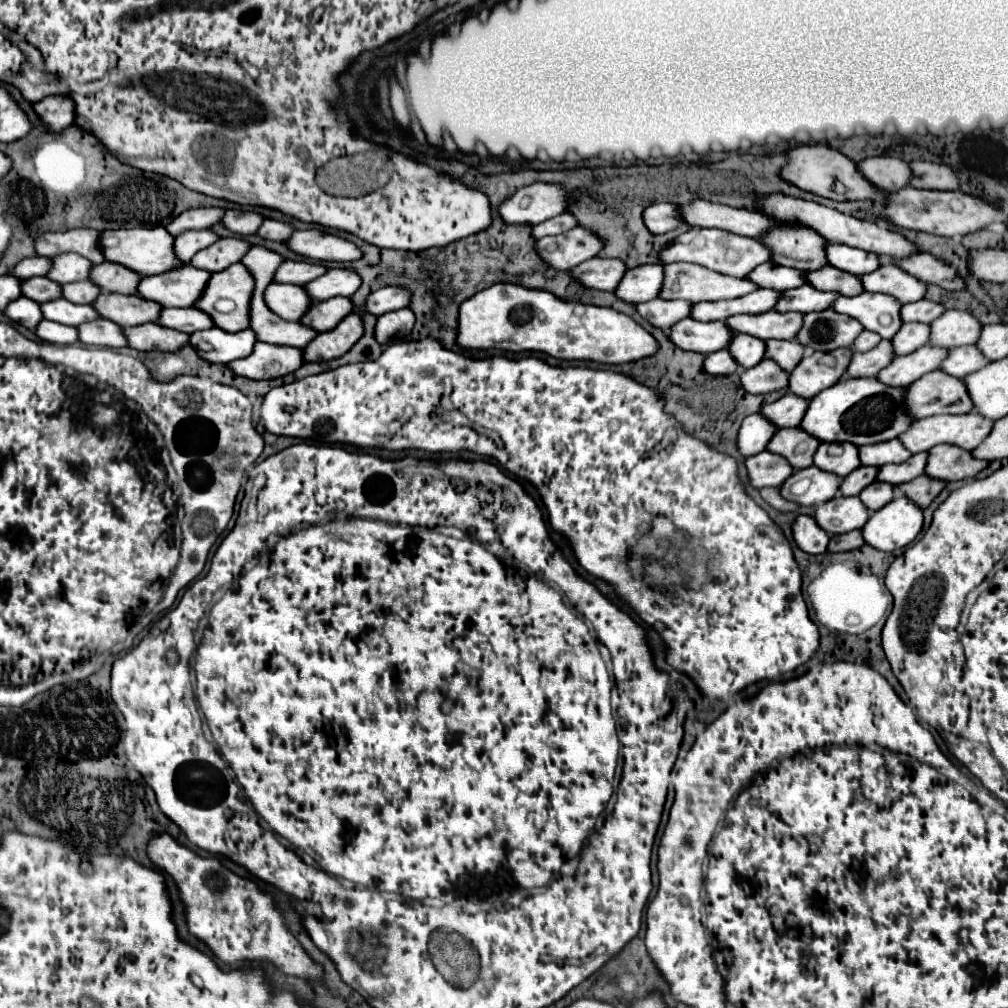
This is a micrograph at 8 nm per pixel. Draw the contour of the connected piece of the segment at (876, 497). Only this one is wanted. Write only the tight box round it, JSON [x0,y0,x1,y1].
[858,481,894,511]

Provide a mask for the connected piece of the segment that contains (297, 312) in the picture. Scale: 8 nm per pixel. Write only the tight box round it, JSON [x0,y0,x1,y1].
[264,283,312,321]

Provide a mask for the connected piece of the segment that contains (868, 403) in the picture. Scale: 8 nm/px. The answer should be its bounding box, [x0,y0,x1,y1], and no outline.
[800,377,914,447]

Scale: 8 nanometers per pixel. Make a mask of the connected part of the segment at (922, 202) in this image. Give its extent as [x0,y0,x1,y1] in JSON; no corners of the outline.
[884,187,1006,237]

